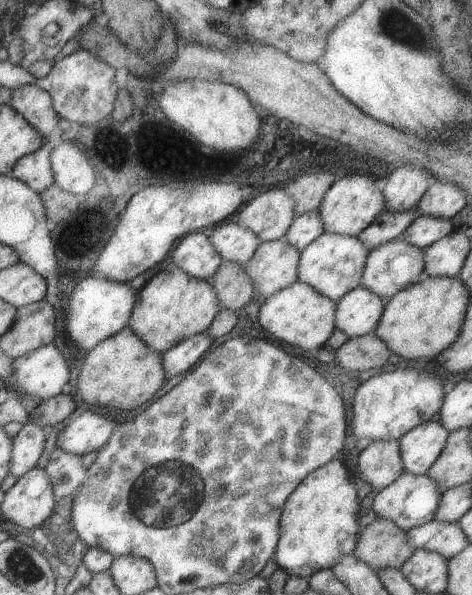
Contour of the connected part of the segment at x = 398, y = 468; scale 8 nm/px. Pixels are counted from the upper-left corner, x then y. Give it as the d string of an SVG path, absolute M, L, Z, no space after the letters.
M372 441L360 453L358 468L361 478L372 488L387 488L404 471L399 441Z

